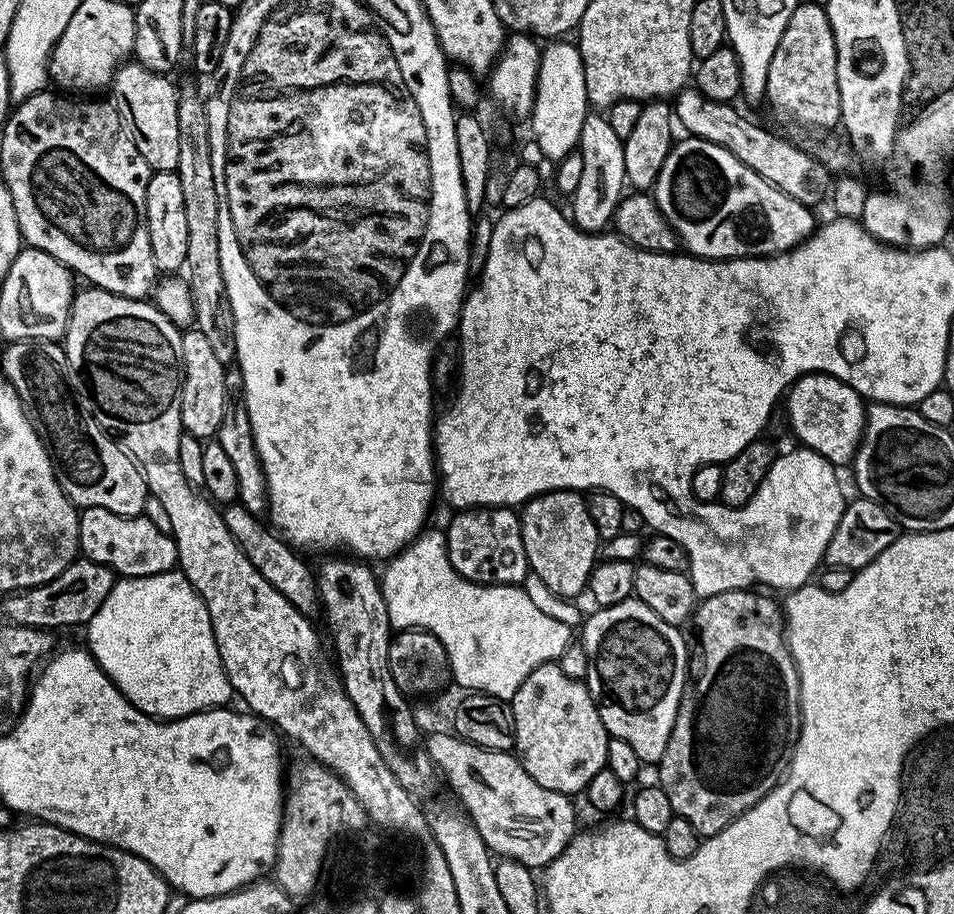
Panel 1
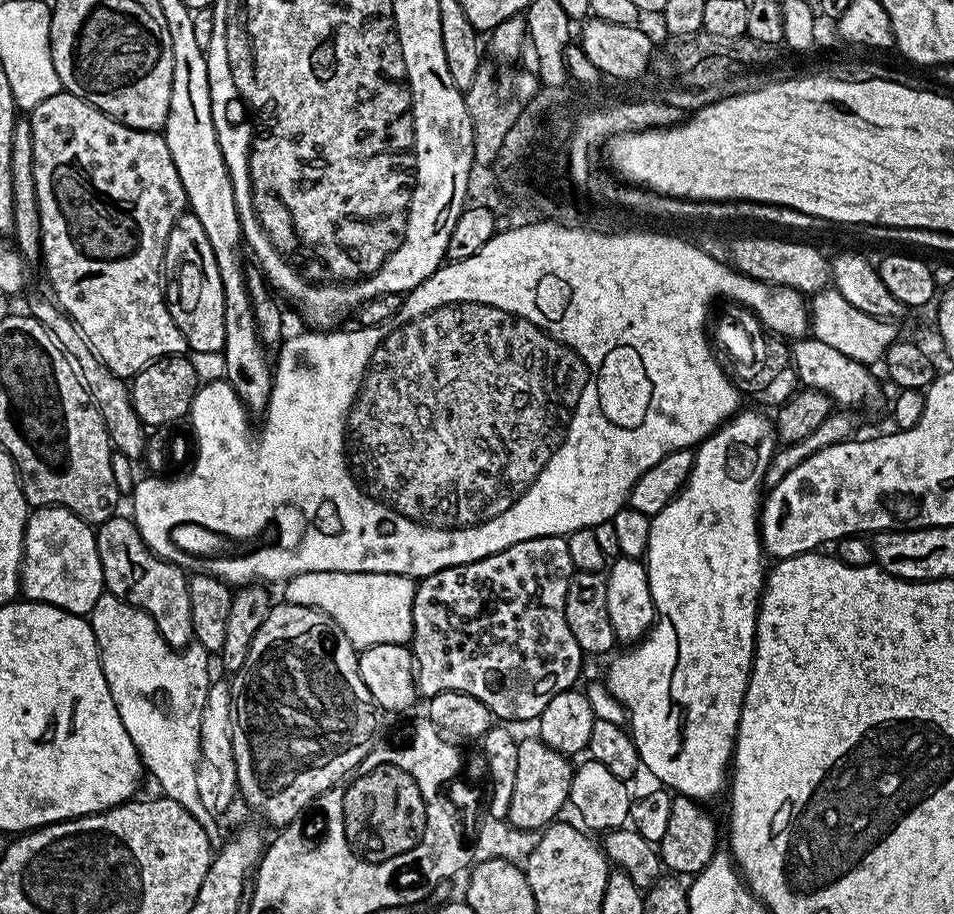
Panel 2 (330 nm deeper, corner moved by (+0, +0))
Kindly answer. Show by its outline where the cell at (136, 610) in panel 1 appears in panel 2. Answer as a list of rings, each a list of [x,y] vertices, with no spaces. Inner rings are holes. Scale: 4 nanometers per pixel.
[[[103,594],[97,600],[90,613],[90,623],[96,635],[96,646],[100,649],[100,665],[106,674],[106,682],[110,686],[110,694],[114,706],[118,706],[118,714],[122,718],[122,726],[126,726],[126,734],[130,734],[130,742],[134,742],[143,767],[160,783],[165,797],[178,806],[182,806],[206,830],[208,839],[216,842],[221,839],[216,829],[217,821],[209,810],[202,806],[198,796],[197,775],[200,756],[200,723],[202,710],[206,706],[210,675],[208,676],[208,660],[210,654],[195,642],[186,648],[172,648],[162,638],[156,628],[154,618],[143,612],[141,608],[130,606],[117,596]]]

